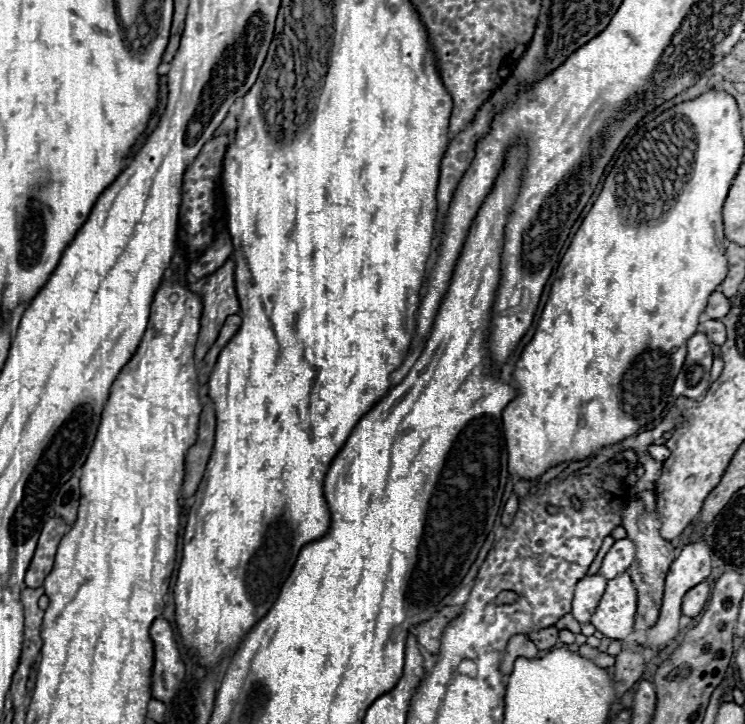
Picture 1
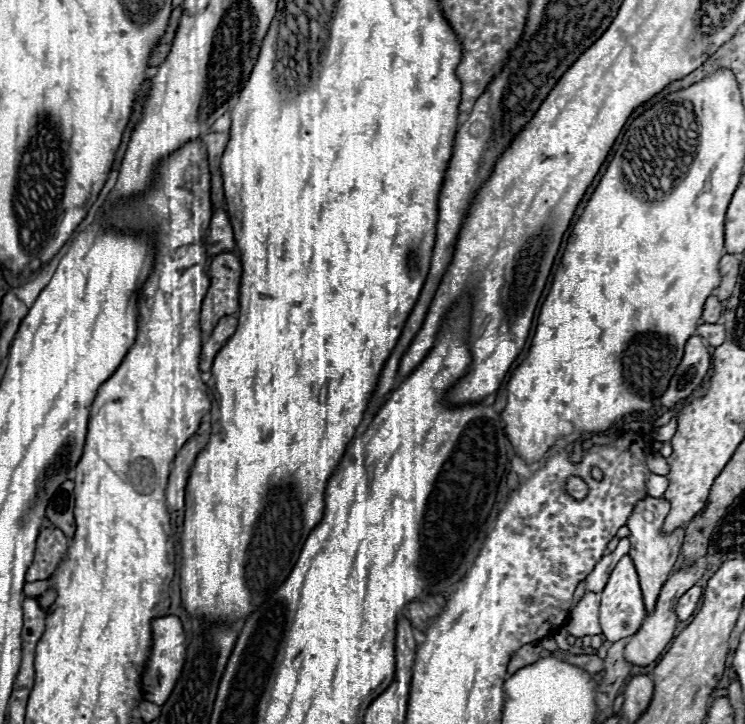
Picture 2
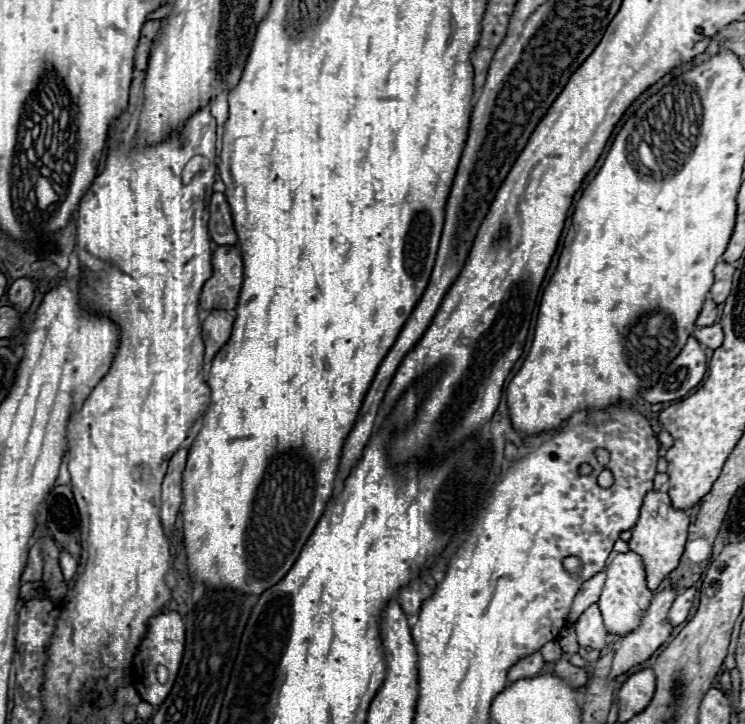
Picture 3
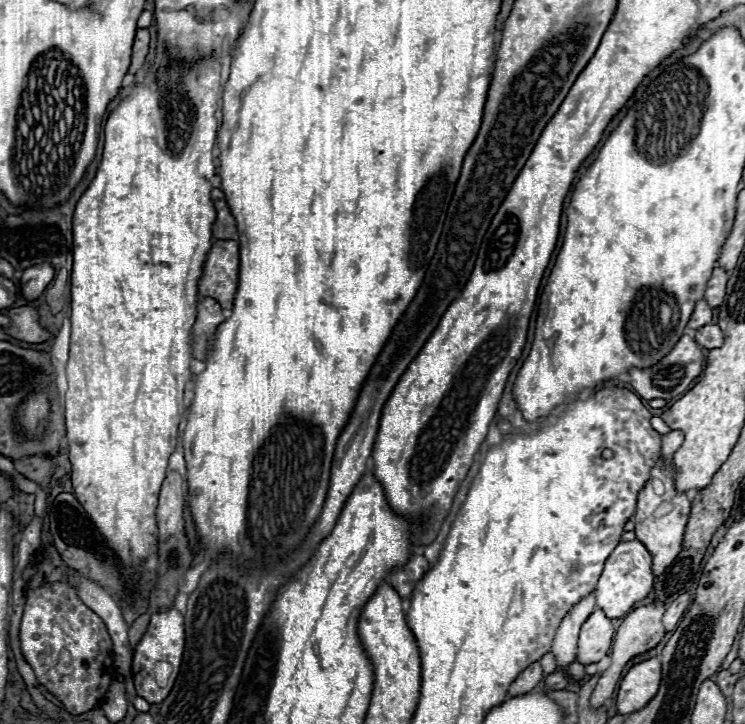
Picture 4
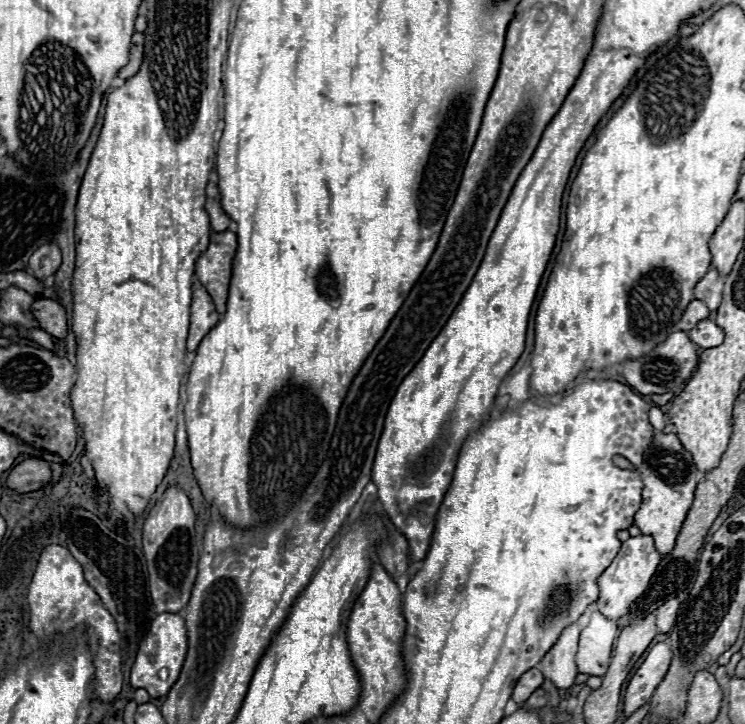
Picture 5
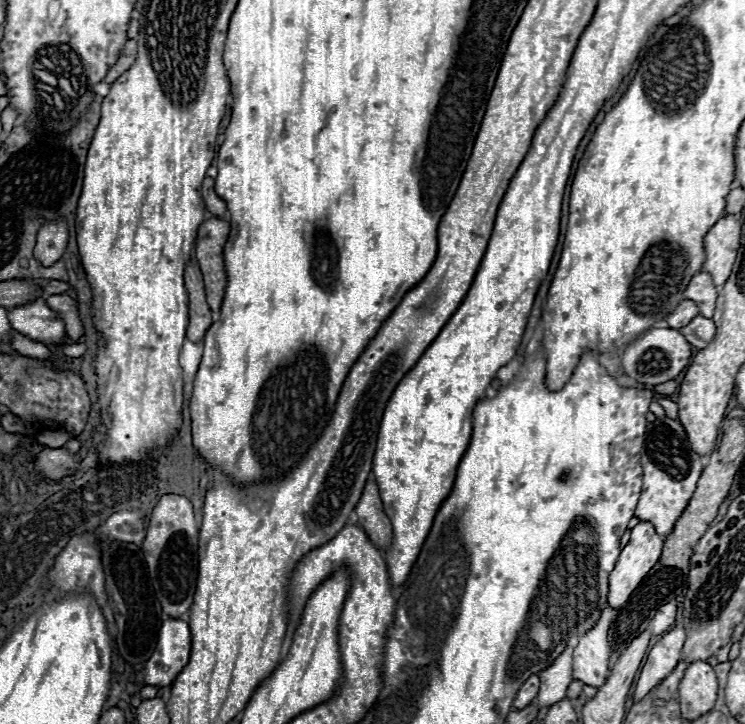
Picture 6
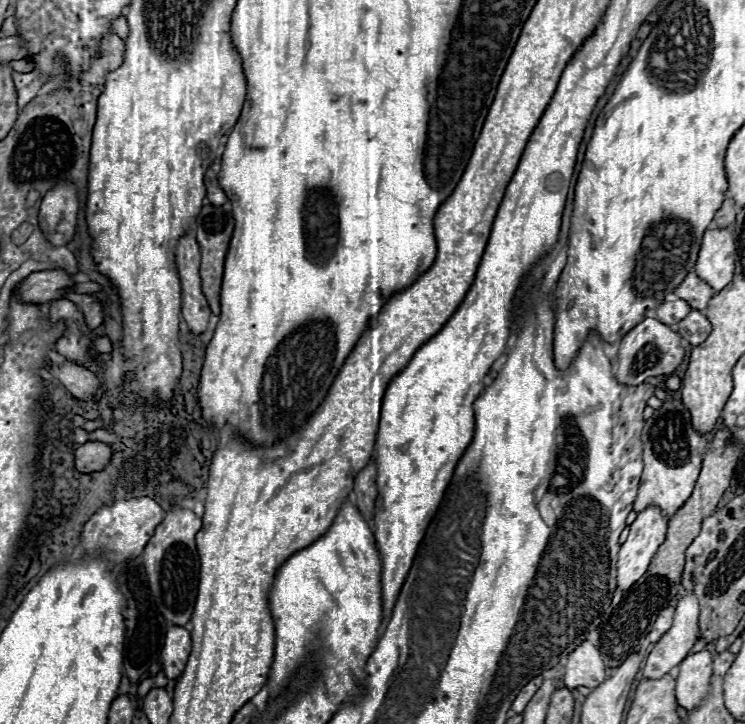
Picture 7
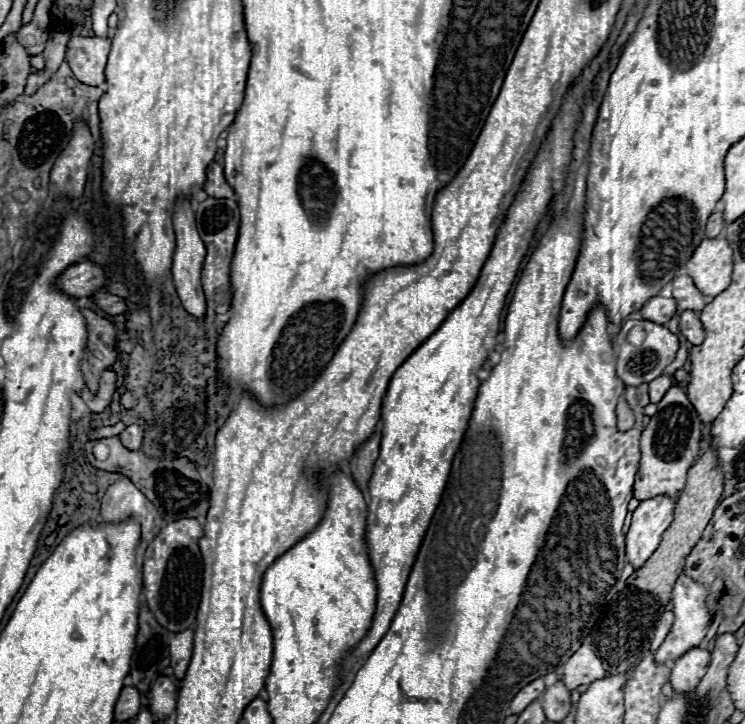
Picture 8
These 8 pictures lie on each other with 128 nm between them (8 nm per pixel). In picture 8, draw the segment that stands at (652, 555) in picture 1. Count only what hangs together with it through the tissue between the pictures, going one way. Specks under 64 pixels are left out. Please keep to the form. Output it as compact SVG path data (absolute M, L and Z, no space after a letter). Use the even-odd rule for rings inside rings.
M672 386L664 398L658 402L658 412L650 418L648 426L642 432L640 438L640 448L642 448L642 460L640 460L640 470L638 478L634 484L634 498L646 500L654 498L658 494L666 494L670 498L678 498L686 486L688 470L692 468L698 450L700 450L700 418L686 398L684 390L678 386Z

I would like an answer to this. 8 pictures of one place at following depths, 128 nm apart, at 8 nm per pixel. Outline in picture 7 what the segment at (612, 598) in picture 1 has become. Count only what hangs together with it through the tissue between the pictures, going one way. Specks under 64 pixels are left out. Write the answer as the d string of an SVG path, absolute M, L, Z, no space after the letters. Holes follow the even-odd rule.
M646 508L630 524L628 540L618 556L618 590L626 592L650 566L654 554L666 538L668 522L658 508Z

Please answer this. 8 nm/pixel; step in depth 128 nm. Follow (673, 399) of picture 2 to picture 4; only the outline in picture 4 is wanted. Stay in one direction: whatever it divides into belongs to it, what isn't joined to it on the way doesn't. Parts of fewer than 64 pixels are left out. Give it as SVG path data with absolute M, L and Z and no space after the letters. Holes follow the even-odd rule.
M684 334L678 344L674 346L674 350L664 356L656 366L648 368L648 370L636 370L632 368L630 370L630 378L632 378L632 388L636 390L636 394L644 400L654 400L654 398L662 398L662 400L670 400L670 398L676 398L680 394L684 394L690 384L702 374L702 368L704 368L704 356L702 356L702 350L698 348L696 340L690 338L688 334Z

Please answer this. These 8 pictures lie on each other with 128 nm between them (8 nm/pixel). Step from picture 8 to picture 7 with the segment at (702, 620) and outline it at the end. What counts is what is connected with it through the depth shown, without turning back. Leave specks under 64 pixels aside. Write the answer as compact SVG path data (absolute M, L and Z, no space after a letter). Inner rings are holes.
M692 594L680 598L672 628L656 642L648 654L642 678L662 678L686 658L688 650L698 640L698 600Z

